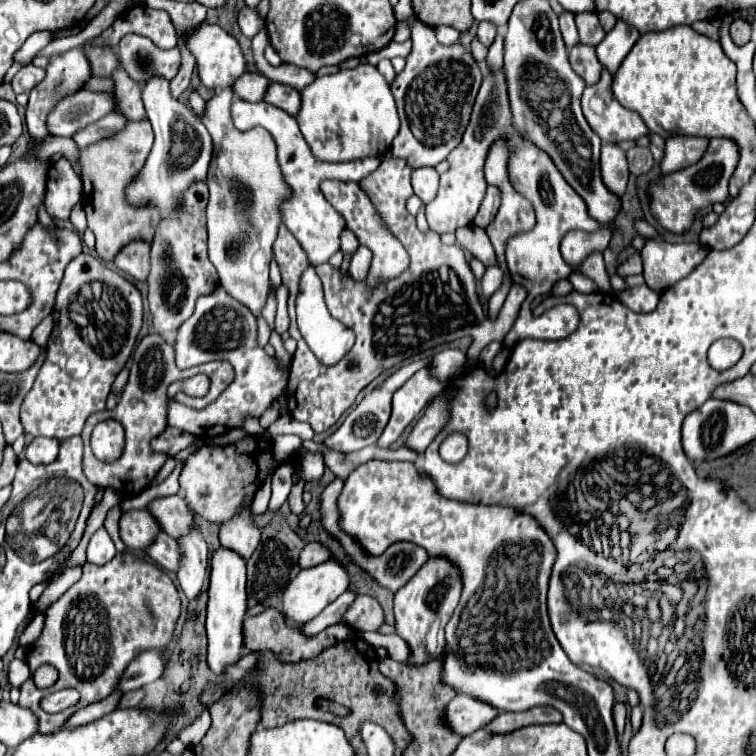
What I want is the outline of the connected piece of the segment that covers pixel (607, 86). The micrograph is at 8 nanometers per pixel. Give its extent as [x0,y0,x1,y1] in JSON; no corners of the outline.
[583,71,649,143]

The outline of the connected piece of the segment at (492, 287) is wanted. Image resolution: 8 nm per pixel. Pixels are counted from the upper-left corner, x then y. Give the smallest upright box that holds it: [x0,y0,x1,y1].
[479,265,503,297]

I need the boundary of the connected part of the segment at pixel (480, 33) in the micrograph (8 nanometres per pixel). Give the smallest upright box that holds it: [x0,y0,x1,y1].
[477,21,497,47]

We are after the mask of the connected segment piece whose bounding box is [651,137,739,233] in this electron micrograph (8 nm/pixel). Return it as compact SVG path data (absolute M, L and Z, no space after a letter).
M711 139L709 149L705 153L705 157L685 169L679 169L671 175L665 175L659 183L655 183L651 187L653 193L653 203L651 203L651 211L655 215L655 219L669 231L673 233L683 233L691 227L695 215L715 203L725 203L729 199L729 191L727 191L727 183L729 177L733 175L735 167L739 161L739 149L735 141L729 139Z

